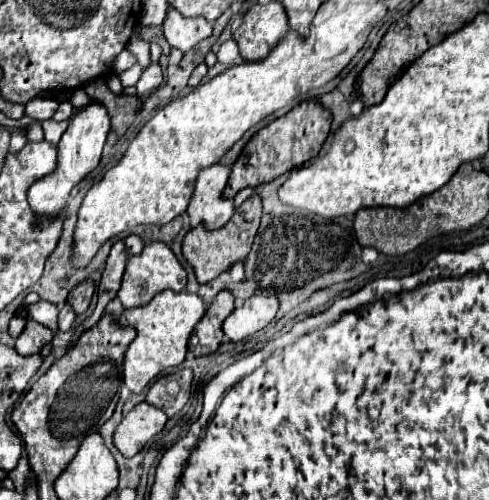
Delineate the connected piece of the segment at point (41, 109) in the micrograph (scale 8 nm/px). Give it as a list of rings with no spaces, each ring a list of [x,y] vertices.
[[[34,97],[30,103],[26,103],[26,115],[36,119],[36,121],[44,121],[44,119],[50,119],[56,109],[58,109],[58,101],[56,99],[38,99]]]

